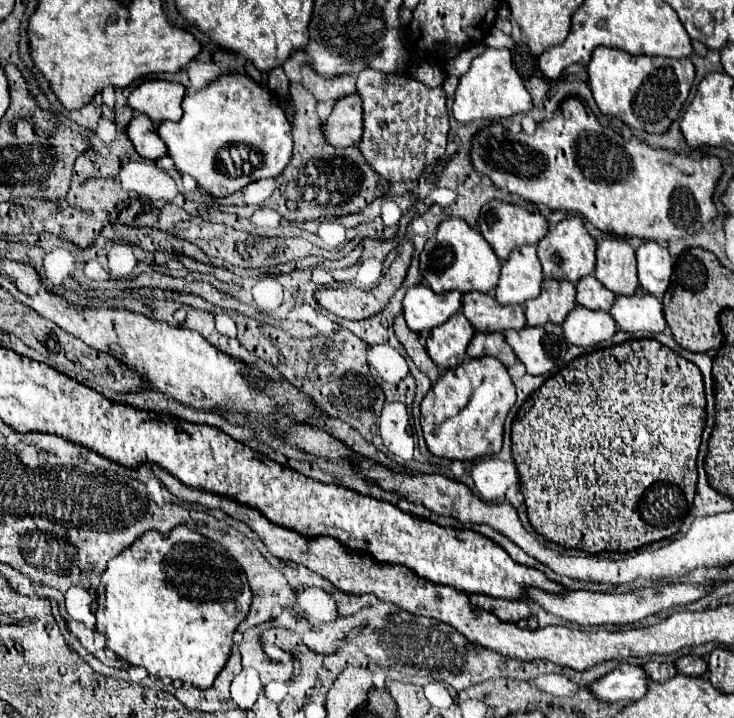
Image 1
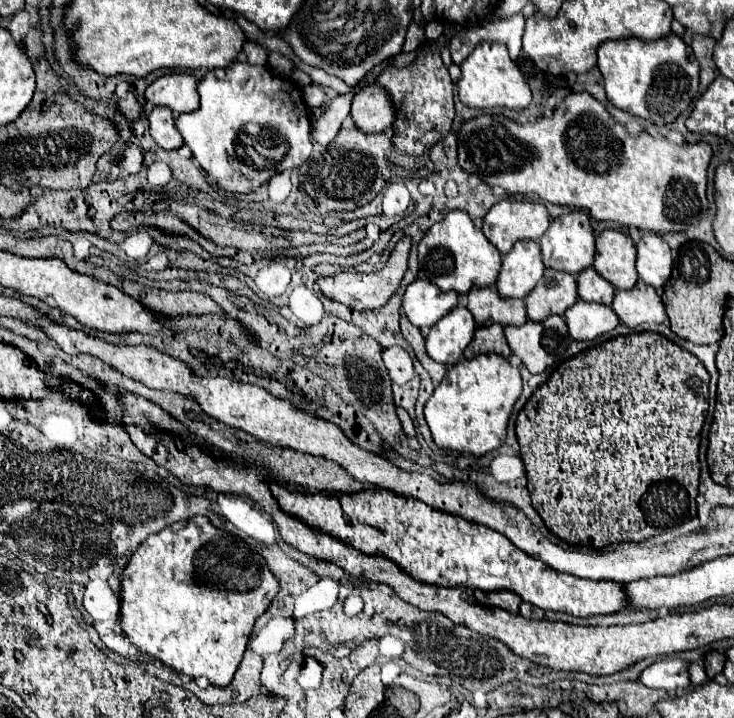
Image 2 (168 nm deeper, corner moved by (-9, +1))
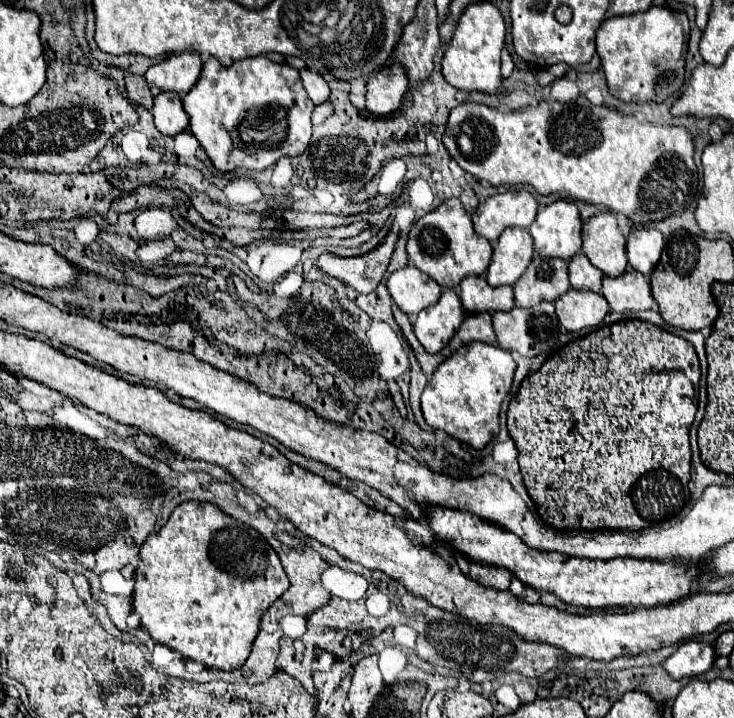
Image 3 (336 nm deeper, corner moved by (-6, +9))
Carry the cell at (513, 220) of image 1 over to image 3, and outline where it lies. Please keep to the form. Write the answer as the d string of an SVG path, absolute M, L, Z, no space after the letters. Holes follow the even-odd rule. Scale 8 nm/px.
M527 190L493 194L485 202L481 202L471 216L475 232L495 244L501 230L509 226L529 228L535 220L537 206L537 200Z

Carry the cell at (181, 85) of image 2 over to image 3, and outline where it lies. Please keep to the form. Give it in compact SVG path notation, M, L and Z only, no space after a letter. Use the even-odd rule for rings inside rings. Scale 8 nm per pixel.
M173 54L167 60L151 66L145 78L151 88L155 86L161 92L175 92L183 98L199 80L201 64L199 54Z

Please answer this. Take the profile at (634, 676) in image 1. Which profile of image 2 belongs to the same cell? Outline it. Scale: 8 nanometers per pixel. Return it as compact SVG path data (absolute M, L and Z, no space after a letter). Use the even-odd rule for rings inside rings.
M660 660L642 672L640 682L650 688L662 688L668 694L680 694L690 688L688 666L688 660Z

